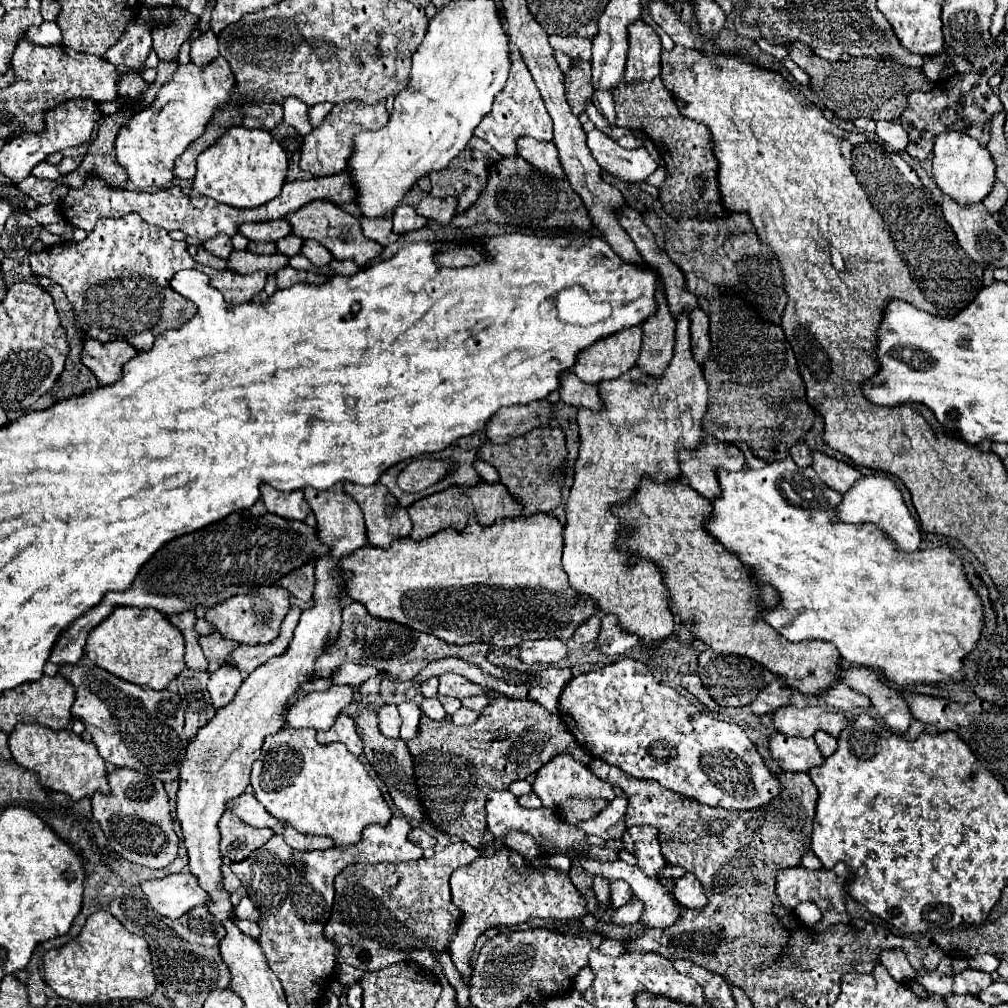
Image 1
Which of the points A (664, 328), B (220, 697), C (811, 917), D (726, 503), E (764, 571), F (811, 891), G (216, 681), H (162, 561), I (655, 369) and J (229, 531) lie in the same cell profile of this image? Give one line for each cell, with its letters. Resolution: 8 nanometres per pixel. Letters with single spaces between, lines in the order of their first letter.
A I
B G
C
D E
F
H J

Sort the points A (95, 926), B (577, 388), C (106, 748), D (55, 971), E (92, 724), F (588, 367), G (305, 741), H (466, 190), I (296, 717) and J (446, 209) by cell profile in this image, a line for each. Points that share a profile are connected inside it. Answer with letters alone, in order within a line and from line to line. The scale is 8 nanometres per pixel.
A D
B
C E
F
G
H
I
J

